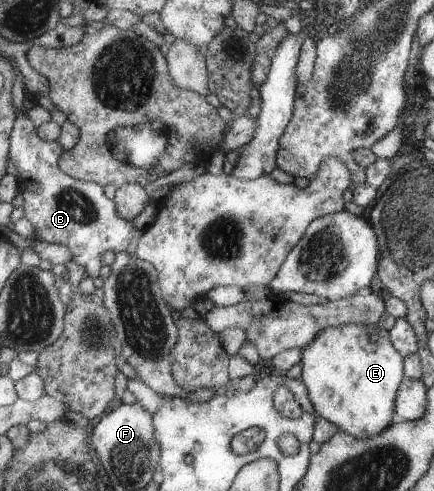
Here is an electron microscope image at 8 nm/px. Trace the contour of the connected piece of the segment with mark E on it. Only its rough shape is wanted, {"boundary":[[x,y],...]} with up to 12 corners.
{"boundary":[[387,322],[303,350],[316,412],[360,438],[396,421],[404,357]]}

